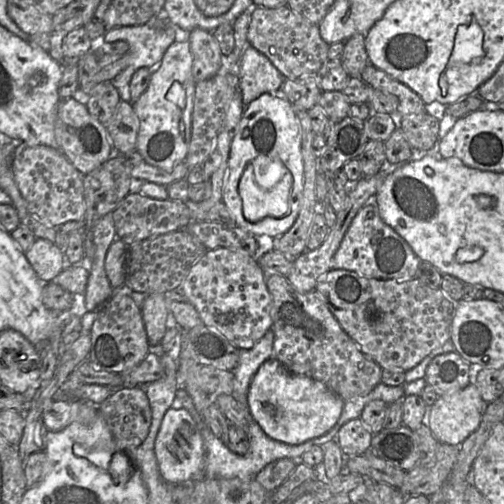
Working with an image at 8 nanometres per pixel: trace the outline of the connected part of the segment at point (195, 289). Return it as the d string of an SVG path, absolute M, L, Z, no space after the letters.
M224 247L208 249L190 268L181 288L199 313L202 324L218 330L239 349L254 347L265 333L273 328L272 298L265 283L263 269L258 264L256 257Z

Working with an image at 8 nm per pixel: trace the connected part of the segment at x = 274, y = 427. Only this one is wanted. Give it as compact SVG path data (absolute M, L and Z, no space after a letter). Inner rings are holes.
M275 357L266 360L254 375L247 402L252 418L273 440L289 445L320 437L337 423L344 400L324 383L286 369Z

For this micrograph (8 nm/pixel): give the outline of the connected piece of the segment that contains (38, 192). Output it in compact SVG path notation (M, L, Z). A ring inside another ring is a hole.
M22 142L16 147L10 166L29 214L56 228L69 221L84 223L84 174L59 149L46 145L29 146Z

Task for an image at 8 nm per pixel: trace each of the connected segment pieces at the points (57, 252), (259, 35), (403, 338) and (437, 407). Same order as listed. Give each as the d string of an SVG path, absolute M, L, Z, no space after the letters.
M36 238L25 256L43 283L50 283L68 265L64 252L54 243Z
M254 6L247 39L250 46L267 56L286 79L317 75L319 69L328 60L330 45L322 39L319 26L288 6L278 8Z
M329 270L315 289L359 349L382 369L408 371L417 366L430 352L450 340L455 302L440 288L433 288L418 277L411 280L365 278L354 271Z
M470 383L461 390L437 398L429 408L429 429L440 443L460 446L470 434L478 429L487 405L475 383Z

